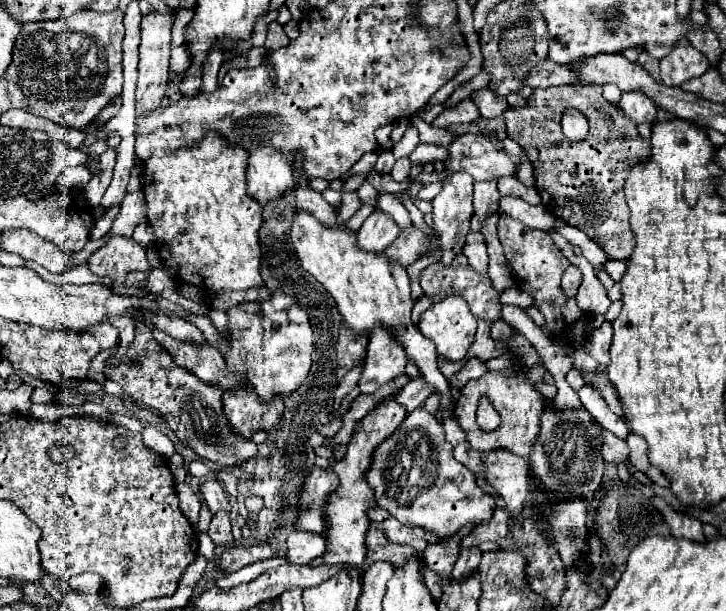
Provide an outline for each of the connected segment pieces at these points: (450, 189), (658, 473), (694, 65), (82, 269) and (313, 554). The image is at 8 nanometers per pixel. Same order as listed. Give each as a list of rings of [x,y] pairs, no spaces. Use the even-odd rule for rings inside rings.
[[[464,172],[452,174],[440,194],[432,200],[434,224],[442,242],[442,262],[448,264],[456,254],[462,252],[466,234],[470,232],[472,220],[472,176]]]
[[[650,466],[646,472],[644,472],[654,484],[658,484],[658,486],[664,486],[664,488],[668,488],[670,486],[670,480],[662,474],[662,470],[660,468],[656,468],[656,466]]]
[[[688,42],[672,48],[668,58],[660,60],[660,78],[668,86],[680,86],[682,82],[701,76],[709,68],[707,58]]]
[[[24,262],[28,268],[32,268],[42,280],[46,280],[46,282],[54,282],[54,284],[75,284],[75,285],[83,285],[90,283],[99,283],[105,285],[109,288],[113,287],[112,281],[108,277],[101,277],[96,274],[92,274],[86,266],[76,266],[76,268],[70,268],[70,270],[66,270],[66,272],[62,272],[62,274],[52,274],[52,272],[48,272],[48,270],[44,270],[40,264],[36,264],[36,262]]]
[[[294,530],[290,532],[286,544],[288,544],[286,558],[292,564],[310,564],[314,558],[320,558],[326,552],[326,540],[312,532]]]

